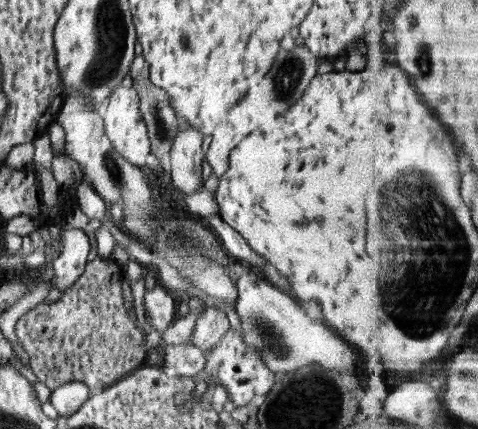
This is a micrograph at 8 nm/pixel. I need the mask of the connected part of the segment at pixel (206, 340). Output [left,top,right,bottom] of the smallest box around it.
[193,307,230,351]

